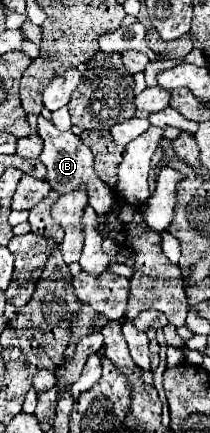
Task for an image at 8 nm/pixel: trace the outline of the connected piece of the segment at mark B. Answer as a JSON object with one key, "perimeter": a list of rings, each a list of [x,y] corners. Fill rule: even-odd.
{"perimeter":[[[39,115],[39,137],[45,141],[45,149],[41,153],[41,163],[47,169],[47,177],[45,181],[51,185],[53,191],[57,191],[59,195],[63,193],[71,193],[75,189],[85,189],[87,197],[89,197],[89,207],[95,209],[97,215],[105,215],[109,213],[109,209],[115,205],[115,195],[113,191],[107,187],[107,183],[103,183],[95,169],[93,169],[93,153],[91,149],[71,131],[57,131],[55,125],[47,119],[43,119]]]}

